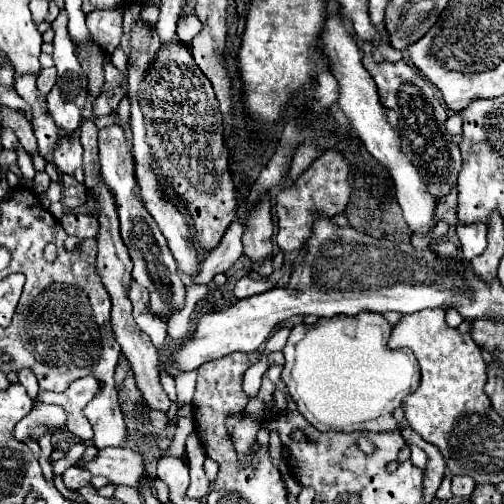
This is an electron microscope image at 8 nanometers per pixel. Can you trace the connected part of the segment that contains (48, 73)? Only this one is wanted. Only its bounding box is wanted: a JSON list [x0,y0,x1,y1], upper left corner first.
[37,68,57,94]

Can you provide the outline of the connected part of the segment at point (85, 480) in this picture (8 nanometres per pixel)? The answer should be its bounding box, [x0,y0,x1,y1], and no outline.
[63,466,91,490]

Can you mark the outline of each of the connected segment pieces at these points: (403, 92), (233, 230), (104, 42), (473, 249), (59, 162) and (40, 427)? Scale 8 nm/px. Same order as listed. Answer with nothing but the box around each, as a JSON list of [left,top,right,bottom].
[[355,38,461,202],[193,218,243,284],[87,8,123,52],[457,224,487,260],[53,132,83,182],[15,404,65,442]]

